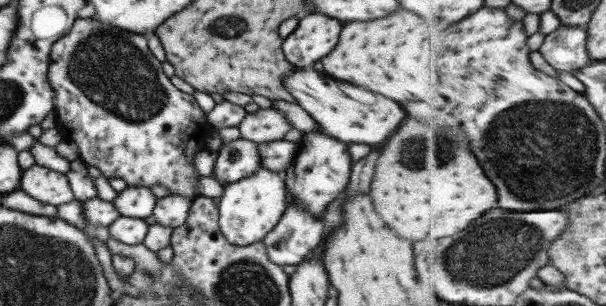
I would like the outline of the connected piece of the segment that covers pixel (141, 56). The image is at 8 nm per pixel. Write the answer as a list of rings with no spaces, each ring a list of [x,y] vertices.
[[[77,18],[75,22],[73,22],[69,33],[55,41],[50,51],[48,81],[56,94],[54,109],[58,124],[57,128],[64,137],[70,139],[77,145],[80,154],[79,159],[85,162],[87,166],[91,165],[91,167],[97,167],[104,177],[119,177],[127,183],[128,187],[151,188],[153,185],[163,185],[163,187],[167,187],[173,195],[194,200],[200,196],[199,192],[197,192],[197,179],[199,179],[201,175],[197,172],[197,168],[195,168],[195,164],[193,164],[193,159],[195,159],[195,155],[197,155],[199,151],[207,151],[207,137],[216,130],[212,129],[208,124],[208,114],[199,107],[194,97],[189,95],[189,93],[179,91],[177,87],[172,85],[170,78],[163,72],[163,67],[161,67],[162,63],[155,55],[151,55],[151,50],[147,45],[148,39],[145,39],[143,35],[135,35],[135,33],[129,33],[129,31],[121,31],[121,29],[115,29],[115,27],[109,27],[109,25],[95,23],[95,19],[92,18]]]

